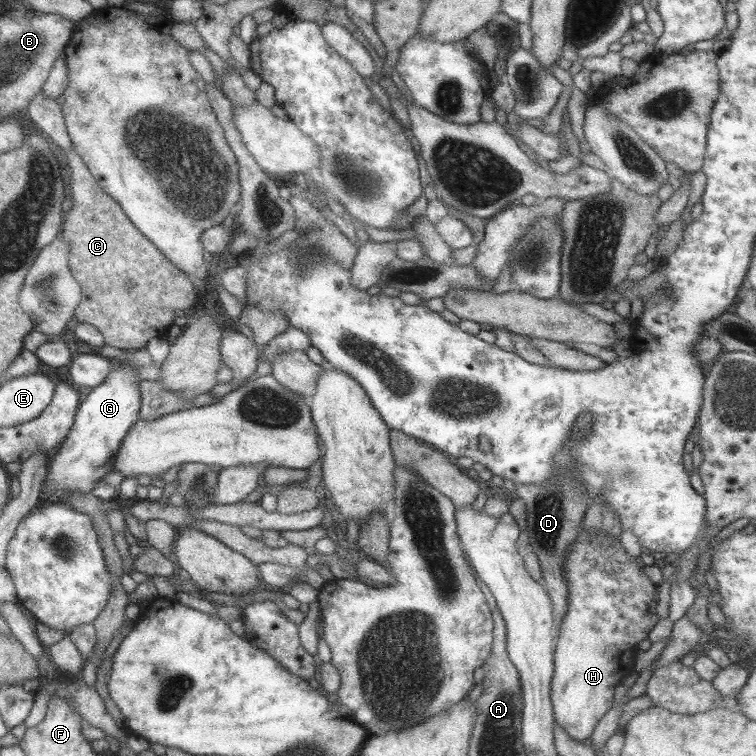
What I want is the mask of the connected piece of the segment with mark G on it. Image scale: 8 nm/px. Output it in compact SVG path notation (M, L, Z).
M82 351L69 366L74 387L85 386L92 392L80 404L68 437L49 458L49 472L41 492L42 502L60 500L64 491L92 491L104 475L112 472L111 464L120 452L124 436L139 420L142 396L138 369L126 362Z

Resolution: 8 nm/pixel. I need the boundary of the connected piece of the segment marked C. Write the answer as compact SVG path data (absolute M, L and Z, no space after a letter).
M75 150L66 153L68 165L72 168L70 194L74 208L65 213L62 235L71 246L69 264L74 278L81 284L83 296L75 316L79 322L97 326L104 335L105 344L124 350L144 349L150 338L164 334L174 324L176 310L184 311L192 307L196 300L196 281L168 260L151 240L134 228L120 204L98 186L96 178L88 172L85 162Z

